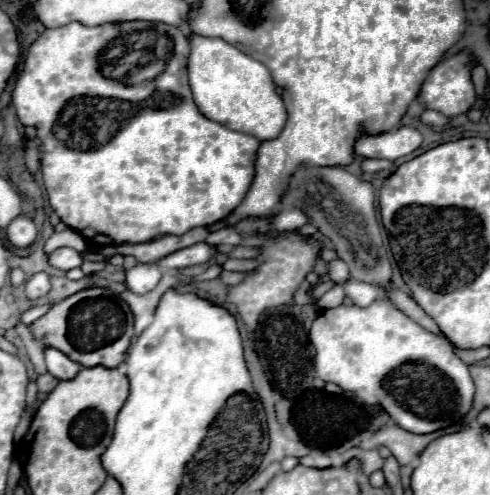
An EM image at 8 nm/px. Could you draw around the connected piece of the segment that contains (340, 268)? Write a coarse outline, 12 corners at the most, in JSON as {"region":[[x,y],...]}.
{"region":[[342,259],[330,263],[330,279],[346,283],[350,279],[348,265]]}

